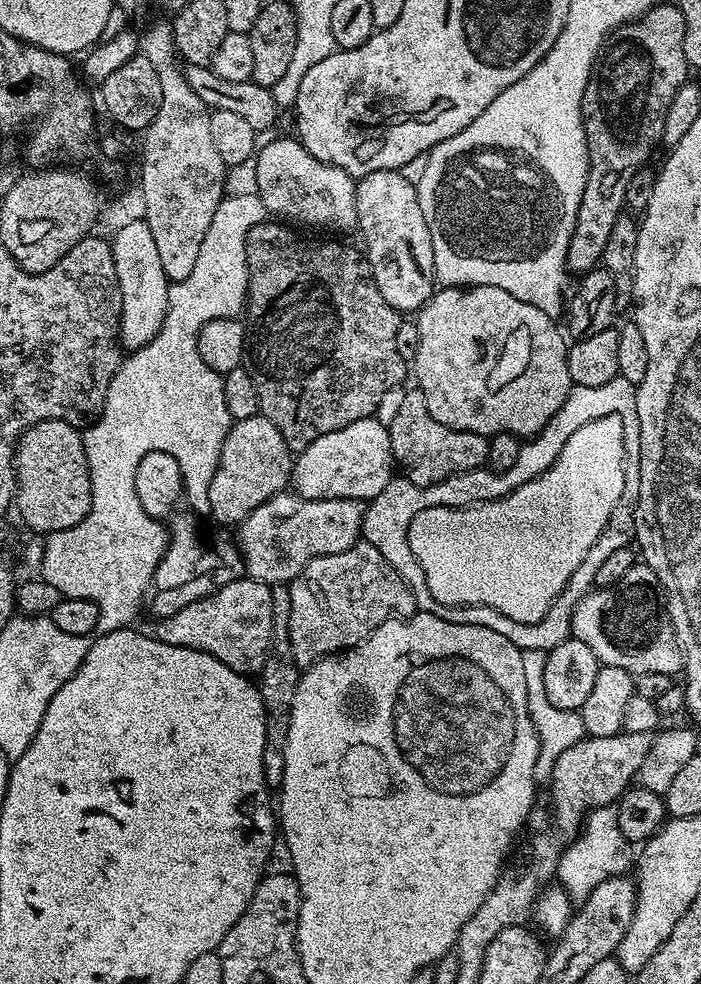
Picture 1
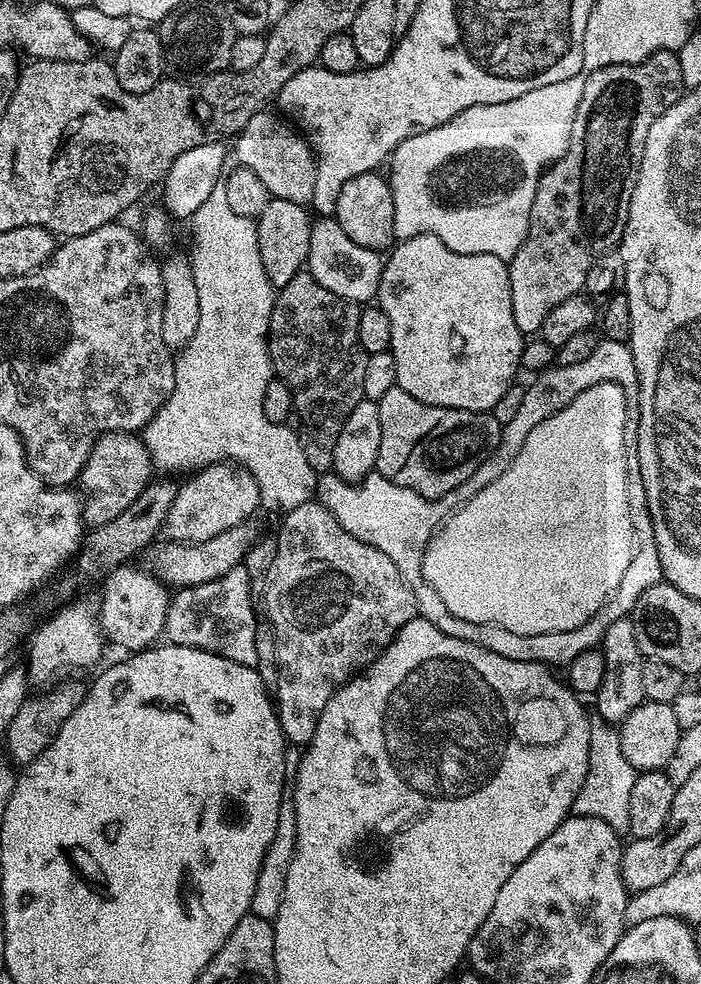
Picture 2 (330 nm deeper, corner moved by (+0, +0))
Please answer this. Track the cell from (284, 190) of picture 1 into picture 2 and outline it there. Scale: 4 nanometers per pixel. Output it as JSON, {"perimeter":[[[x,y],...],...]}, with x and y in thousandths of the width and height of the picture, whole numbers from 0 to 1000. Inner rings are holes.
{"perimeter":[[[476,222],[447,223],[444,230],[437,272],[451,288],[509,311],[535,306],[542,296],[544,257],[511,250],[505,242],[494,242],[494,234]]]}

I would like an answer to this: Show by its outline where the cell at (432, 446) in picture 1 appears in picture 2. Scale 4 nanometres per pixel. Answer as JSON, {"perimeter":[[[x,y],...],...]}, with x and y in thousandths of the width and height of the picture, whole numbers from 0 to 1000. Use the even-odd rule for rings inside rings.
{"perimeter":[[[566,393],[551,396],[539,408],[539,429],[545,429],[545,453],[539,453],[535,479],[616,508],[659,494],[705,461],[716,434],[700,419],[613,413]]]}

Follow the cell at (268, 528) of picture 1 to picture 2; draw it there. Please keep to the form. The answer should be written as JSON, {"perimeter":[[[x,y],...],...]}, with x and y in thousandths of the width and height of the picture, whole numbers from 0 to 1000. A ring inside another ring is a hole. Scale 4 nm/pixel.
{"perimeter":[[[350,530],[328,539],[317,539],[311,547],[300,547],[300,551],[287,553],[255,553],[252,549],[228,547],[205,558],[203,569],[207,569],[204,572],[210,580],[245,600],[282,596],[288,591],[305,591],[305,587],[317,587],[317,583],[328,583],[328,579],[344,576],[350,563],[362,552],[359,535]]]}

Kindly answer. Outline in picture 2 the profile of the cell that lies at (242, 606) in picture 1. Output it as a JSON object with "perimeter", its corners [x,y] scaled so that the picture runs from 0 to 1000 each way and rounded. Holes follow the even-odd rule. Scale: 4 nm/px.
{"perimeter":[[[345,575],[335,577],[328,579],[328,583],[317,583],[317,587],[305,587],[305,591],[288,591],[282,596],[247,601],[240,611],[233,645],[241,654],[294,661],[328,669],[328,673],[365,679],[368,623],[359,619],[359,613],[362,607],[351,579]]]}

